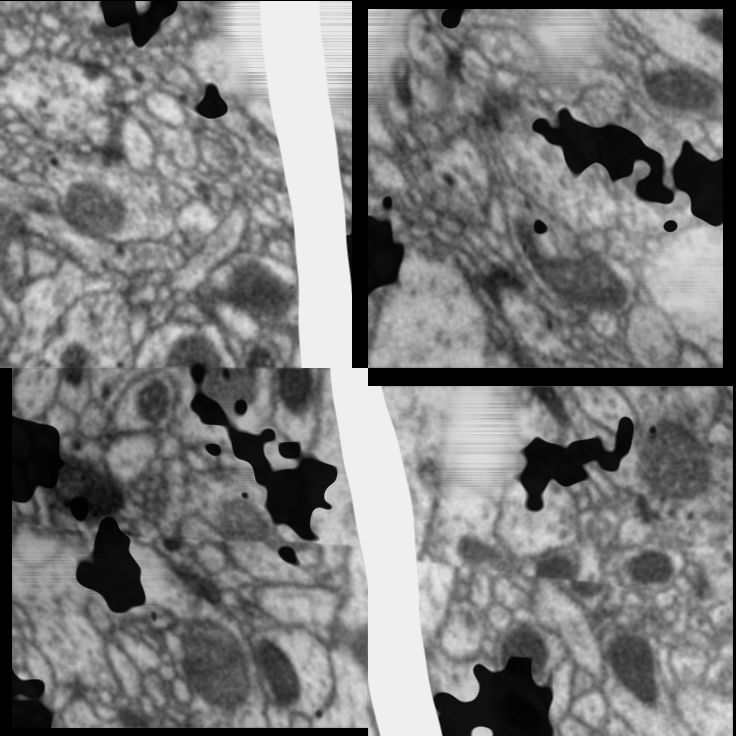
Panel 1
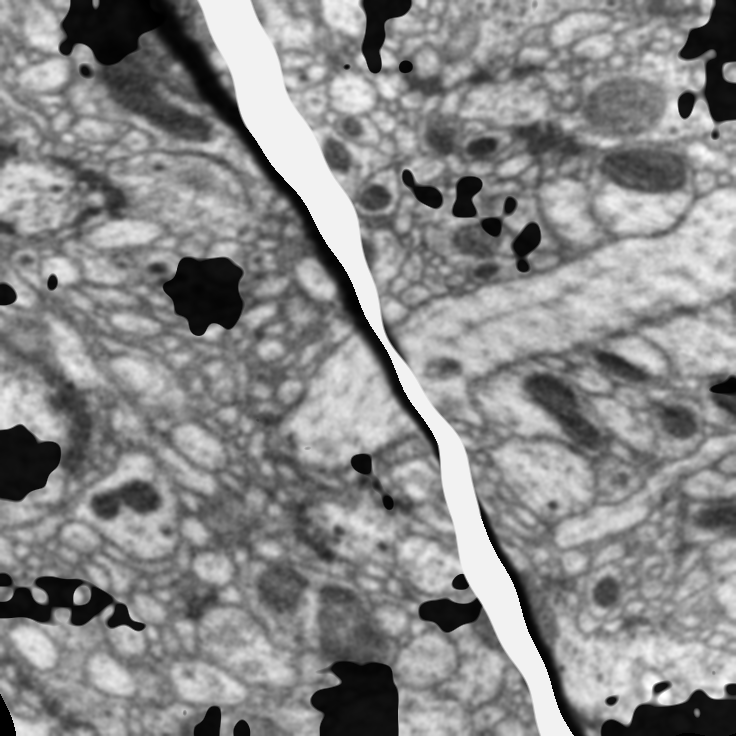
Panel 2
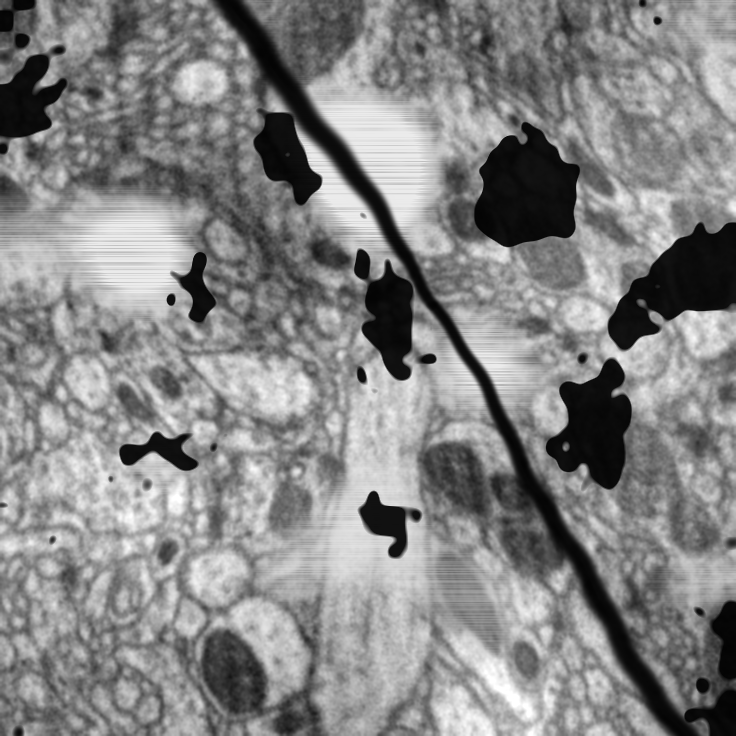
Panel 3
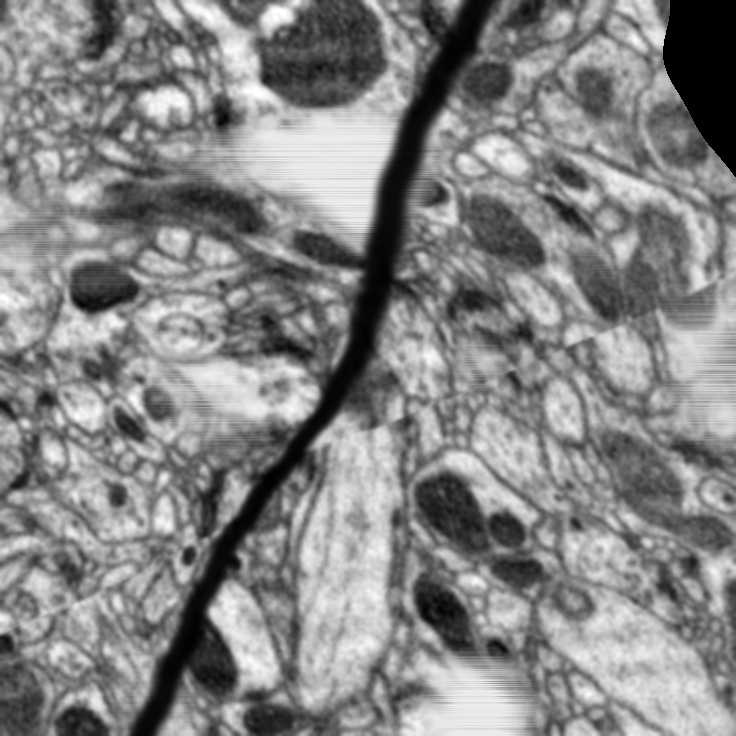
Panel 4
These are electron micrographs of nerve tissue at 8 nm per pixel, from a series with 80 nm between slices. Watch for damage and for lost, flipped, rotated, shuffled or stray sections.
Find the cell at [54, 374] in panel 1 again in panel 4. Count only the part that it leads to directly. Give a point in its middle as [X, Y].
[83, 407]

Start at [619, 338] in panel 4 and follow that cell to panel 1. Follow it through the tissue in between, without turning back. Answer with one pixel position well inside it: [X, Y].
[651, 342]

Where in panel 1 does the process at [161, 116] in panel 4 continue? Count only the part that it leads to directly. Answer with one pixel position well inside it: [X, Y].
[166, 107]

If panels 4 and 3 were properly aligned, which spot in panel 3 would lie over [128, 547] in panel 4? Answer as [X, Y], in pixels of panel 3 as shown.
[123, 538]

